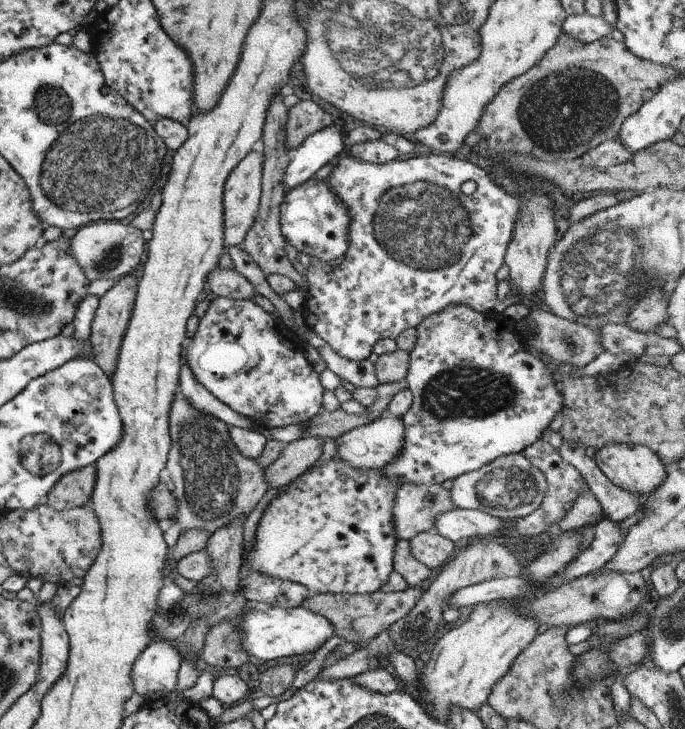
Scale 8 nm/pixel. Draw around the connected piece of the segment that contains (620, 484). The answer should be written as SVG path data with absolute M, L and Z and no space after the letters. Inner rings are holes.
M608 443L592 451L592 455L597 469L614 486L637 496L653 493L663 483L666 476L665 466L659 458L649 448L642 445Z

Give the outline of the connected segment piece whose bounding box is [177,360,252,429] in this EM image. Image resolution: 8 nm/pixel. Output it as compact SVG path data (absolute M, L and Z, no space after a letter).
M181 360L181 366L179 367L178 378L178 396L185 398L192 408L195 408L201 413L213 416L218 420L221 420L225 425L236 428L252 429L249 424L249 420L246 417L240 416L230 410L225 404L222 404L211 396L191 374L189 366L185 364L185 361Z

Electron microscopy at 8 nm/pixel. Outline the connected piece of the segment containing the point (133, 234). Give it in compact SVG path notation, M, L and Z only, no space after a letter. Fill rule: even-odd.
M116 220L95 221L69 232L69 238L69 252L89 282L96 278L117 280L139 264L143 252L141 231L133 228L130 223L123 224Z

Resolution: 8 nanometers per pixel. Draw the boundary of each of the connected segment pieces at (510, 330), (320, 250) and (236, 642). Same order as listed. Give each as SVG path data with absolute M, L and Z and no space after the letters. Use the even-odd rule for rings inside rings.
M449 304L443 310L425 316L417 326L415 326L415 342L413 350L408 352L408 366L405 378L405 386L412 394L412 404L401 416L402 423L402 443L397 453L390 462L377 469L380 476L387 481L396 483L399 489L403 484L412 483L417 485L440 484L445 480L453 480L461 474L475 471L481 466L492 462L499 456L508 456L510 453L521 453L539 438L545 437L544 430L548 428L549 422L557 411L562 409L561 384L555 382L553 374L543 365L541 360L527 348L524 338L521 335L516 322L502 316L500 312L481 313L471 310L465 304Z
M309 178L303 184L284 192L279 204L278 223L283 240L297 252L314 257L321 264L337 262L347 250L347 228L349 212L331 192L326 179Z
M228 621L215 624L209 628L204 637L204 646L197 662L200 666L223 671L224 668L235 669L247 662L248 657L240 648L240 635Z

